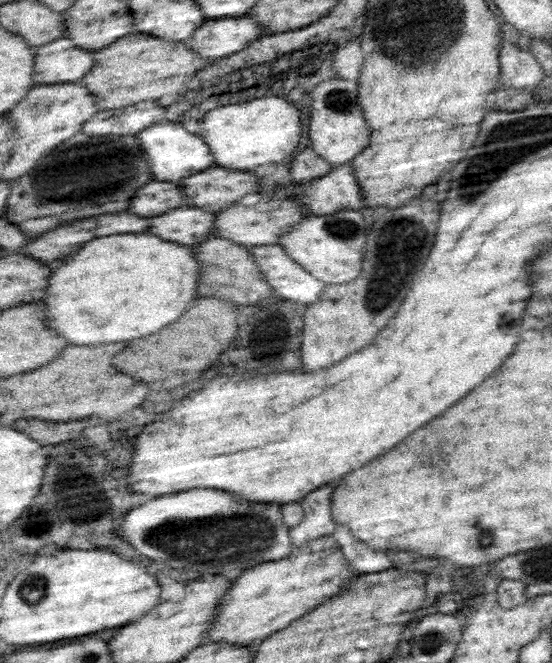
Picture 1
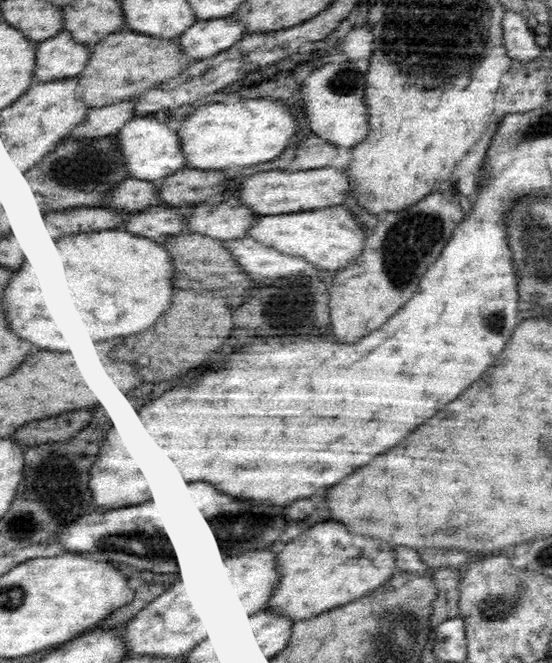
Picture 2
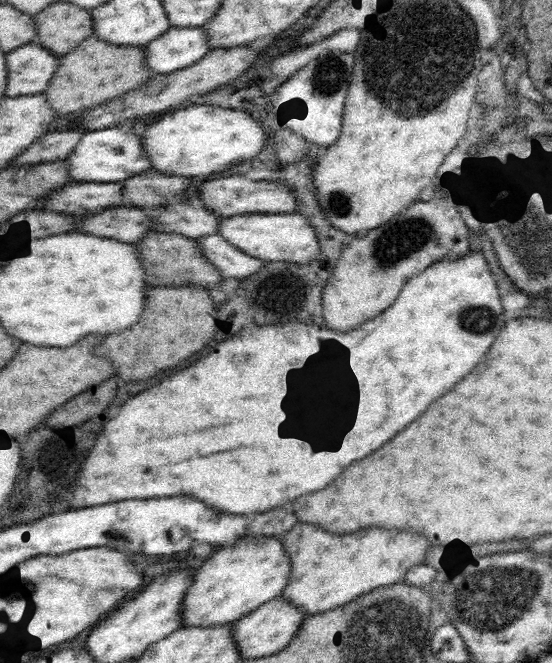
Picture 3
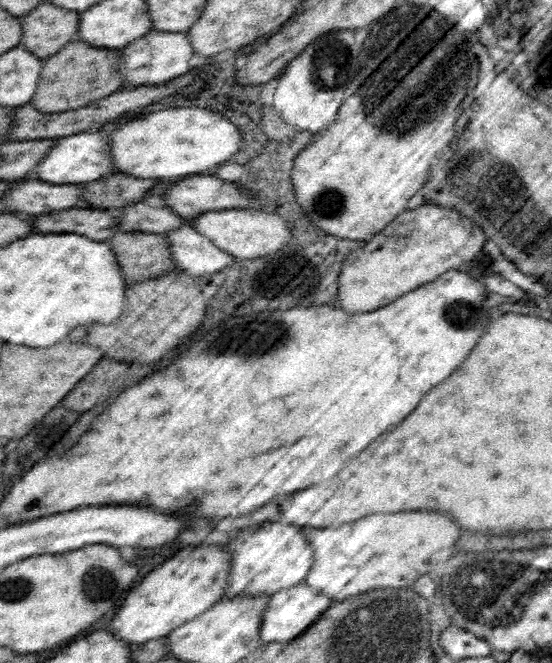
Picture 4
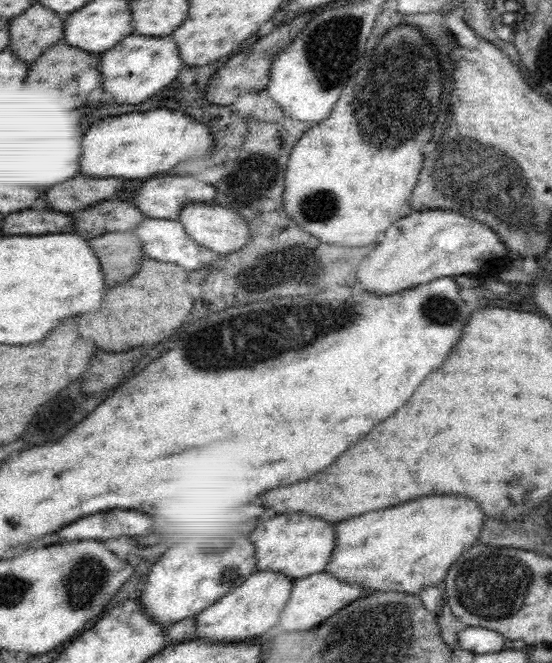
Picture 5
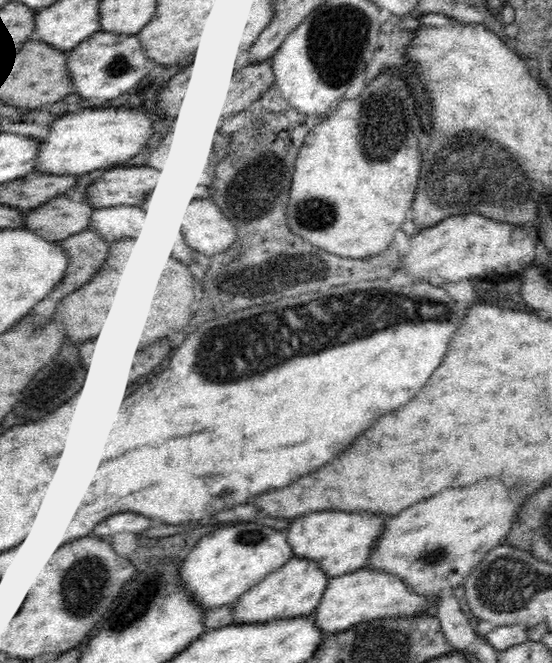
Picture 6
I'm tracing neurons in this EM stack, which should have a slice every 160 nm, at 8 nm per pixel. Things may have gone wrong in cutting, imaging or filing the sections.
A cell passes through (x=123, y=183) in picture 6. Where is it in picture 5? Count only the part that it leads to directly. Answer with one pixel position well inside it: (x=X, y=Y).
(x=163, y=198)

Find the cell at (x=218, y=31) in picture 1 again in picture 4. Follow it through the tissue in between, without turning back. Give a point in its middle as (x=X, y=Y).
(x=155, y=59)

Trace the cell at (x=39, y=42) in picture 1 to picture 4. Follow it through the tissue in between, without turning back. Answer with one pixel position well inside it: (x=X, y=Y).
(x=0, y=32)

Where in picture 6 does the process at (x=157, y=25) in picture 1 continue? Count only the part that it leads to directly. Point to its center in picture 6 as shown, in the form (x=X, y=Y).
(x=66, y=25)

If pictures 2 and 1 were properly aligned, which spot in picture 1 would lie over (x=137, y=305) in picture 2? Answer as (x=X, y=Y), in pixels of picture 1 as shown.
(x=132, y=308)

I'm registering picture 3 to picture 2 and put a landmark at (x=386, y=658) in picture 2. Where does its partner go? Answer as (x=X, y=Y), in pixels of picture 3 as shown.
(x=378, y=662)

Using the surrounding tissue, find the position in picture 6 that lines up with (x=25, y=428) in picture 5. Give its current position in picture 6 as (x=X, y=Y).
(x=8, y=421)

